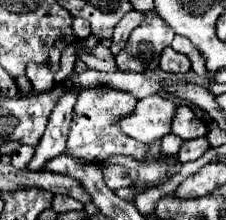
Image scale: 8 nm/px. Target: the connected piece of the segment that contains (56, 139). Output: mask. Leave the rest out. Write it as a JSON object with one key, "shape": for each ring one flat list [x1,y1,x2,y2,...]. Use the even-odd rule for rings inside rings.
{"shape":[[69,89,61,95,53,113,49,115,47,129,45,129,37,149,35,149,35,155,33,155,31,163,27,165,29,169,39,171,45,161,49,161,49,159,53,159,53,157,57,157,59,153,65,151,65,141,67,141,75,101,77,101,77,91,75,89]]}

